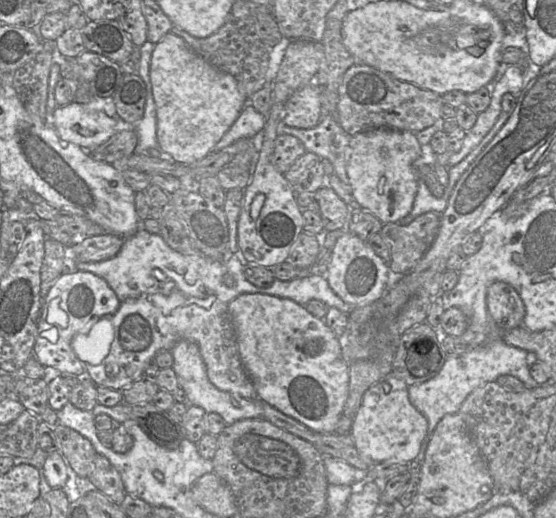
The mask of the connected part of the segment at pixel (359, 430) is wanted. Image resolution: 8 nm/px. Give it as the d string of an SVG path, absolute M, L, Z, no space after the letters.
M389 375L364 393L352 421L350 435L359 454L367 462L411 462L417 457L427 430L427 418L409 400L408 385L403 380Z

